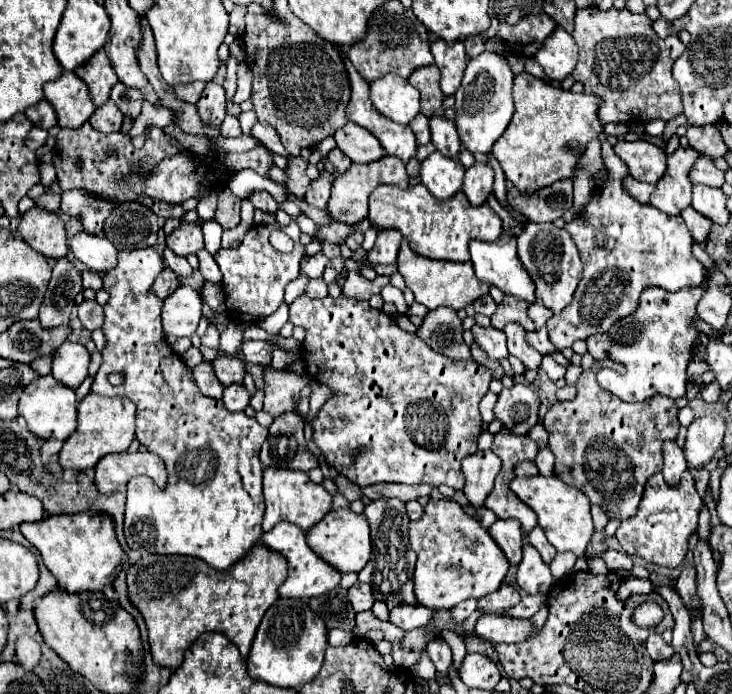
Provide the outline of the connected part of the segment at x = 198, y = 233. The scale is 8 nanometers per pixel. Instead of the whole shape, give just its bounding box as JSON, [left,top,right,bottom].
[166,223,204,255]

